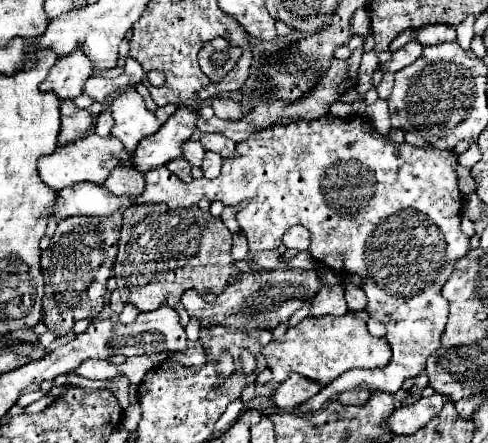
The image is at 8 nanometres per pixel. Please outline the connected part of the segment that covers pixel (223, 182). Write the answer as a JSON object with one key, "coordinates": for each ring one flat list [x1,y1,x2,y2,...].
{"coordinates":[[322,115,312,121,298,121,290,125,272,125,250,135,246,141,236,143,236,153,224,159,222,173,216,179,194,179,192,183,182,183,166,167,148,171,146,191,140,199,116,197,104,185,76,183,58,193,50,217,58,221,74,215,108,217,114,211,124,211,132,205,154,205,166,203,168,207,190,207,202,197,222,201,228,207,238,209,238,223,248,239,250,251,270,251,282,241,282,235,292,225,302,225,310,231,310,255,312,259,324,263,338,273,360,275,364,279,364,293,368,297,368,315,386,325,386,339,392,347,392,359,380,369,352,369,334,379,318,395,310,397,298,409,302,413,316,413,324,403,332,401,336,395,356,389,360,385,370,391,396,393,408,377,416,377,426,369,428,355,440,347,440,335,448,321,448,301,442,297,442,285,448,281,454,263,470,251,470,239,460,231,460,209,462,195,456,183,456,153,436,147,418,149,408,143,400,145,400,155,394,155,394,145,382,135,372,131,372,125,358,115,338,119,332,115]]}

